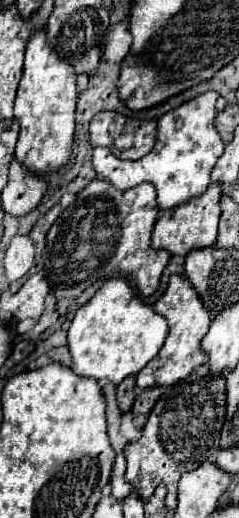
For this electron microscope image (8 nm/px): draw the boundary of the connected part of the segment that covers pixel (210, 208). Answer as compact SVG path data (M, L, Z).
M210 182L206 188L206 194L200 194L198 198L192 198L190 202L184 202L182 206L176 206L174 210L166 210L156 220L154 234L152 234L152 246L154 248L164 248L174 256L184 258L190 250L198 248L208 248L216 244L216 234L218 234L218 218L220 218L220 198L222 198L222 184Z

